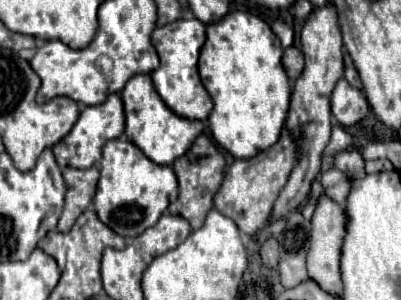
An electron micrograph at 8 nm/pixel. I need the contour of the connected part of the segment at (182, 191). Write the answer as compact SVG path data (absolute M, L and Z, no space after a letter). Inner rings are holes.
M201 134L195 138L191 148L183 156L179 156L171 166L179 180L179 198L175 202L171 202L169 212L183 216L191 224L191 228L197 230L203 226L207 212L213 208L213 196L217 194L217 190L223 182L225 156L219 152L219 148L211 142L211 138L207 134ZM205 204L207 204L207 208L205 208Z

